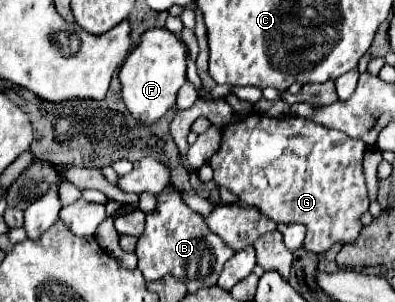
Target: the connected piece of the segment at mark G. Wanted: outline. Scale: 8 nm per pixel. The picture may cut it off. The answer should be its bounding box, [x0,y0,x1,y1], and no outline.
[210,113,368,253]

